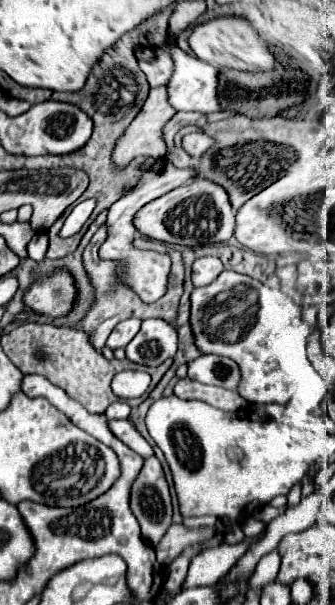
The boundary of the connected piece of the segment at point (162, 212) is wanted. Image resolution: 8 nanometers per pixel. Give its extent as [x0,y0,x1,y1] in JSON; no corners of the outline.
[134,177,234,245]

